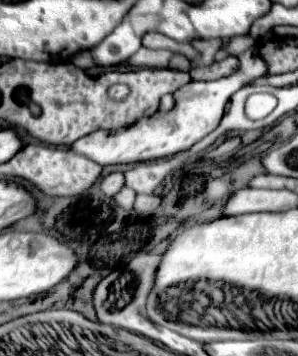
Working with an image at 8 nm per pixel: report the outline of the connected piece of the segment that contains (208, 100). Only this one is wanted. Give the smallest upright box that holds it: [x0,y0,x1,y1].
[72,47,268,165]

